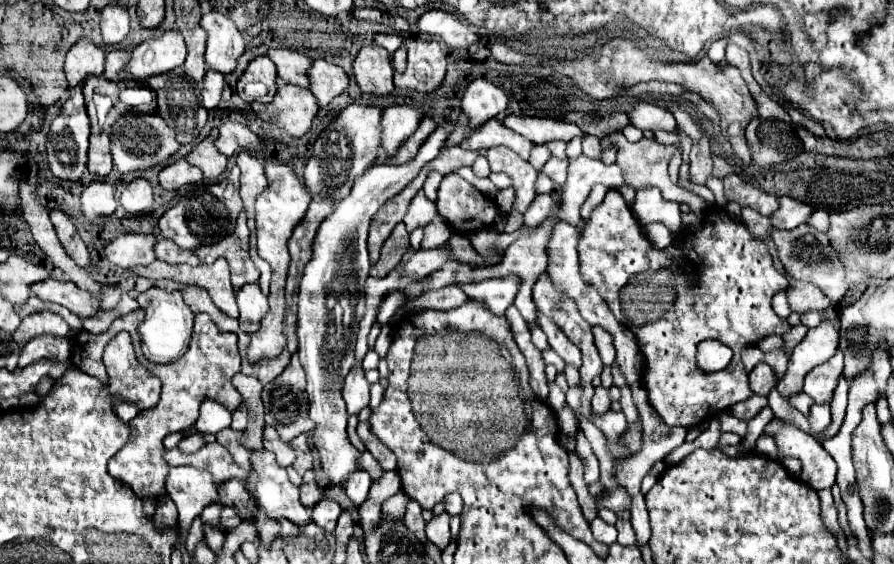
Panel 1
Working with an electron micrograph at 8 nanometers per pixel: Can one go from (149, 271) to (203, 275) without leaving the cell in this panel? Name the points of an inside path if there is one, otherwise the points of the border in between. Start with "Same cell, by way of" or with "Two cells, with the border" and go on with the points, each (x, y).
Same cell, by way of (177, 274)

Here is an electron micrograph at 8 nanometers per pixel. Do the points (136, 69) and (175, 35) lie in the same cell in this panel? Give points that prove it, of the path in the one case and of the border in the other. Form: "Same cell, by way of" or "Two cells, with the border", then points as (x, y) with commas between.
Same cell, by way of (148, 69)

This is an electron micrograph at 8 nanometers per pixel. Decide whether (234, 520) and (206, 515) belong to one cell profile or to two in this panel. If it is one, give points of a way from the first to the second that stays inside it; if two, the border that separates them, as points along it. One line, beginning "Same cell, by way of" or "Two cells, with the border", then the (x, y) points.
Two cells, with the border (222, 505), (220, 519), (221, 526), (224, 526), (226, 529), (228, 529)

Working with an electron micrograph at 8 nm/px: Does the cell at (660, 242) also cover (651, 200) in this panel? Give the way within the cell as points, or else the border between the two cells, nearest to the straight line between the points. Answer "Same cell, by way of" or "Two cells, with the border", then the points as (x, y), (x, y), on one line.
Two cells, with the border (643, 226), (655, 222), (661, 222), (661, 224), (667, 226), (667, 228), (673, 233), (673, 236)

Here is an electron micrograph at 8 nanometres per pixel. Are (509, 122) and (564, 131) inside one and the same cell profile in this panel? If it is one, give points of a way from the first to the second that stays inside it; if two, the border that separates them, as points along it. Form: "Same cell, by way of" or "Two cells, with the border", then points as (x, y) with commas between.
Same cell, by way of (537, 129)

